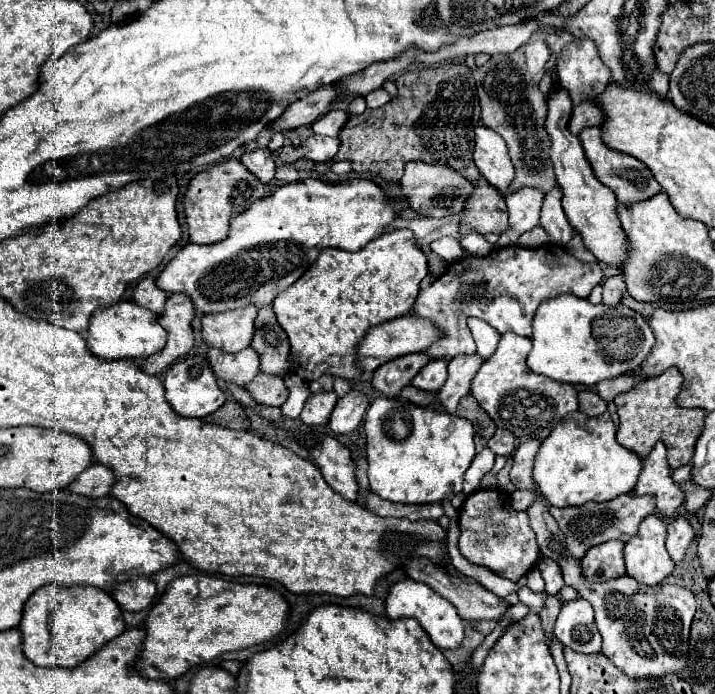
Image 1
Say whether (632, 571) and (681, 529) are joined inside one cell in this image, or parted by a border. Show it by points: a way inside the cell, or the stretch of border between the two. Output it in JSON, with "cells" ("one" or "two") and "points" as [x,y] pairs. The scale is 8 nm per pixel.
{"cells":"two","points":[[667,526],[665,547],[676,566]]}

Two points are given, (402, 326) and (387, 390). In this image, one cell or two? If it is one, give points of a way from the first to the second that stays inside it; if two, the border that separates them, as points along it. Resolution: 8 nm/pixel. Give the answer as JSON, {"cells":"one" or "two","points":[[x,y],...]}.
{"cells":"two","points":[[374,372],[381,365],[397,357],[426,351]]}

